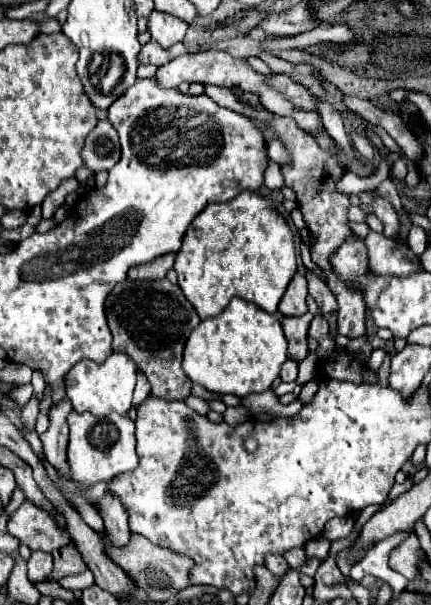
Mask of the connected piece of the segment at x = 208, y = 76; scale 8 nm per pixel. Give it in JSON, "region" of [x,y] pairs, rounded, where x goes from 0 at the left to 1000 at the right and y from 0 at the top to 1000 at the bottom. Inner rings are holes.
{"region":[[[459,84],[459,88],[418,91],[418,94],[399,98],[394,104],[376,107],[357,127],[367,131],[367,137],[371,137],[376,144],[413,144],[422,134],[436,134],[436,137],[459,134],[459,137],[469,137],[469,140],[487,137],[487,140],[510,140],[510,144],[529,144],[529,147],[543,144],[543,140],[552,140],[552,144],[566,147],[566,150],[594,154],[594,157],[603,160],[608,174],[613,174],[622,183],[631,183],[631,187],[640,187],[640,190],[682,193],[687,203],[691,203],[705,217],[724,220],[724,223],[738,230],[738,236],[742,236],[747,243],[770,243],[761,223],[752,223],[752,217],[738,213],[738,190],[733,190],[733,187],[715,187],[715,183],[701,183],[701,180],[682,177],[668,164],[659,164],[659,157],[650,157],[645,150],[636,150],[631,144],[617,140],[613,124],[585,117],[561,98],[548,98],[548,94],[538,94],[538,91],[520,88],[520,84]]]}

